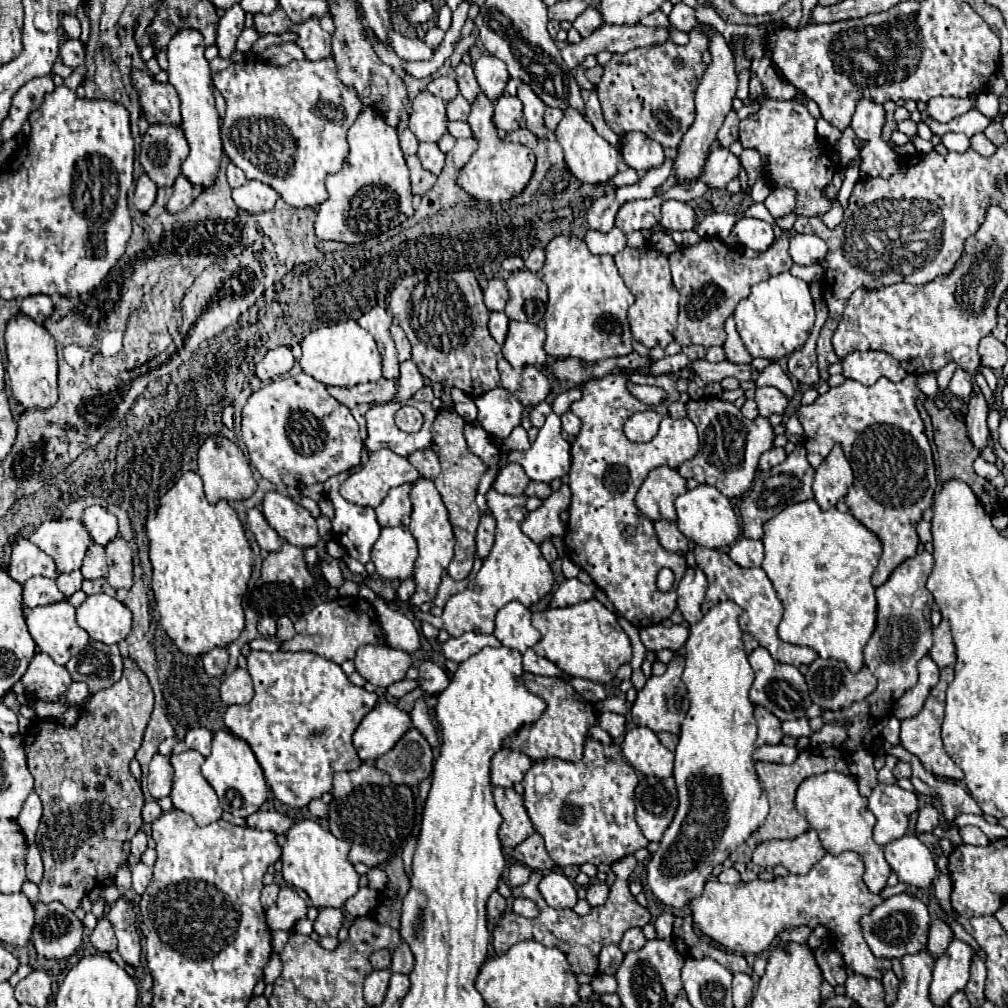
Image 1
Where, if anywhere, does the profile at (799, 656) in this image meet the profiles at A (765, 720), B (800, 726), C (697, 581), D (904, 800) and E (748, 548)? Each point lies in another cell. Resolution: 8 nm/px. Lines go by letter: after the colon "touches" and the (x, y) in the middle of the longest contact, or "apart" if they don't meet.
A: apart
B: apart
C: touches (706, 588)
D: apart
E: touches (739, 565)

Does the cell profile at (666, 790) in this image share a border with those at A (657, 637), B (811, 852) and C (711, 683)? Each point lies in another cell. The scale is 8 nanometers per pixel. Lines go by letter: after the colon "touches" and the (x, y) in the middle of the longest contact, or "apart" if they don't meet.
A: apart
B: apart
C: touches (675, 811)

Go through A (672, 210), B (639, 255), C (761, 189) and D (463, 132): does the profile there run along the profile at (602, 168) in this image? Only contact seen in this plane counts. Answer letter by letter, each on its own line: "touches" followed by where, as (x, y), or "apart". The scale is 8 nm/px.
A: apart
B: apart
C: apart
D: apart

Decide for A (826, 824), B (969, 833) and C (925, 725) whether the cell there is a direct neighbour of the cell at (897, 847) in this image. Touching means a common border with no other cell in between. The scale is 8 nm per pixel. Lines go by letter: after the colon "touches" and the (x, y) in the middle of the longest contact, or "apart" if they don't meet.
A: touches (886, 860)
B: apart
C: apart

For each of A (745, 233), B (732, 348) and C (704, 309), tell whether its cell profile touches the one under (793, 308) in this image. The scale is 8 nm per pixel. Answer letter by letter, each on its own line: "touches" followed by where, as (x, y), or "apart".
A: apart
B: touches (741, 337)
C: touches (756, 284)

